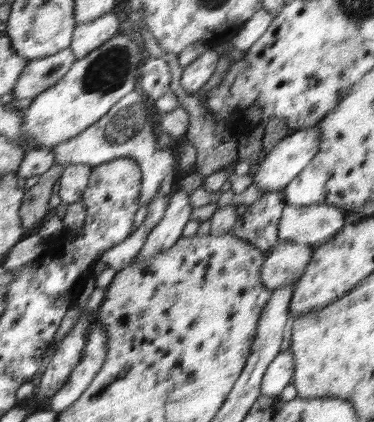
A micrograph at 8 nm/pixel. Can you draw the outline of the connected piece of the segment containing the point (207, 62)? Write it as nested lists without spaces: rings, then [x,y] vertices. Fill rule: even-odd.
[[[213,48],[206,54],[200,56],[196,62],[188,65],[183,74],[183,87],[190,93],[198,92],[204,84],[208,84],[212,80],[212,76],[218,72],[218,64],[220,64],[220,54],[217,48]]]

